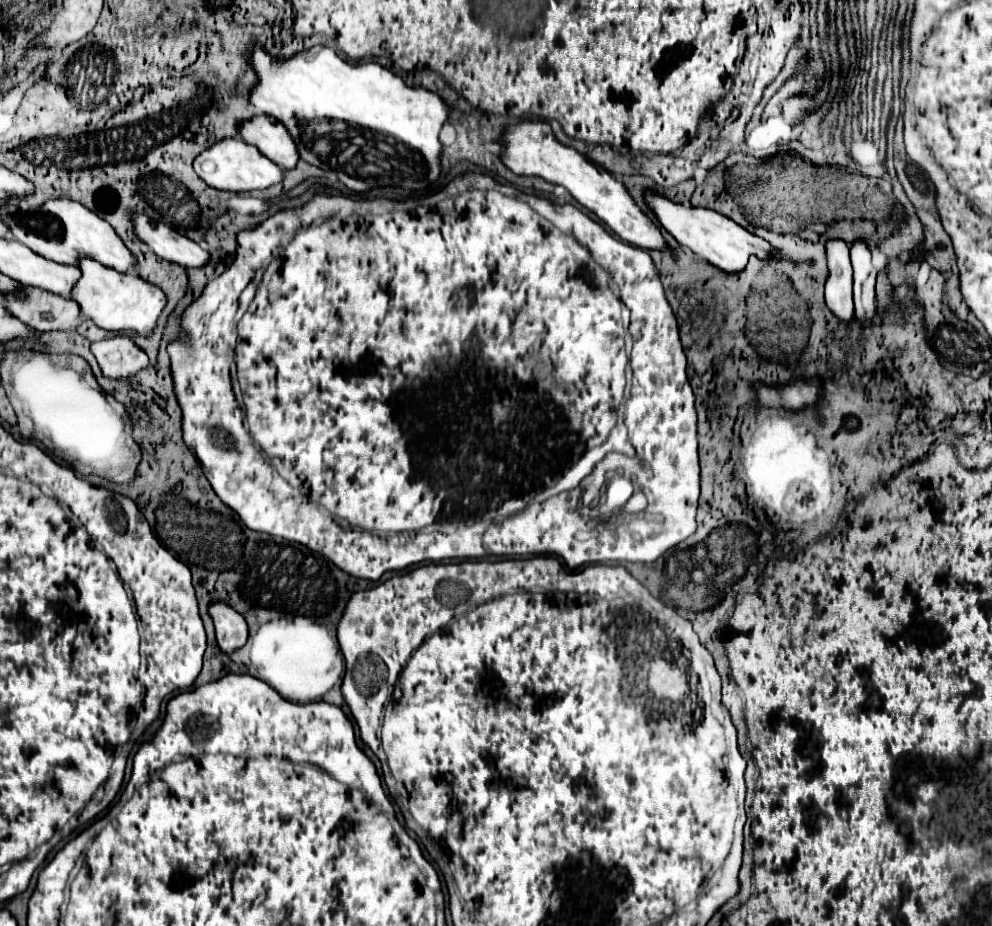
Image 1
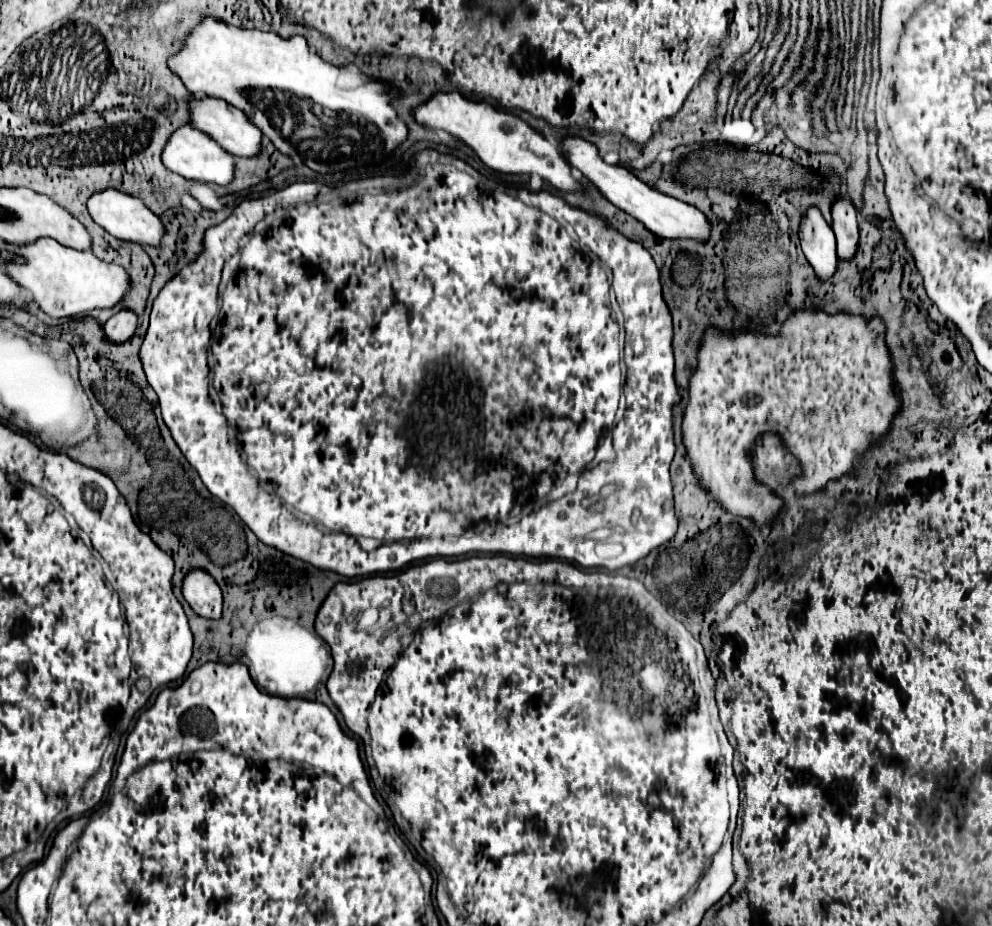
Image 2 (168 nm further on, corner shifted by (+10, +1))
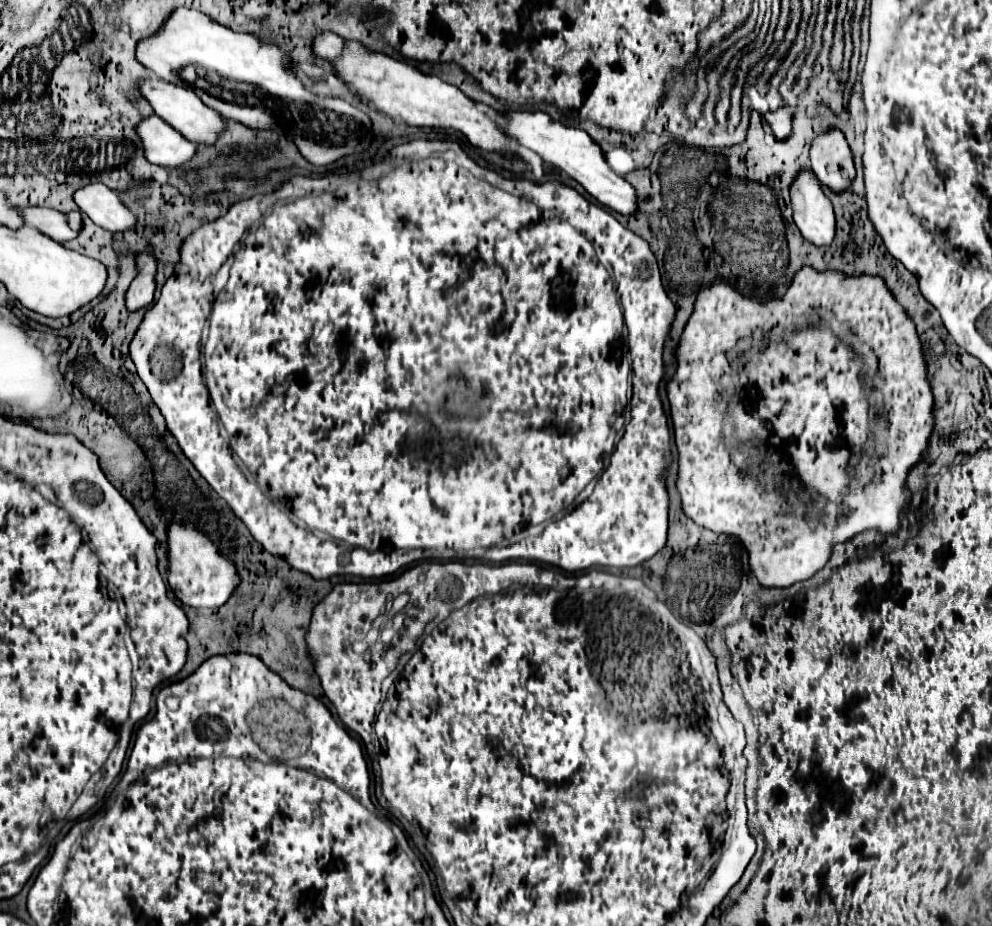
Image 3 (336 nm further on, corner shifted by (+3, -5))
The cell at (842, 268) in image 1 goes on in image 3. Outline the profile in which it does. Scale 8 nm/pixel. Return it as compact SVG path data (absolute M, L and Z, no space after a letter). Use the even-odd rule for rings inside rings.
M811 169L801 171L791 185L793 221L815 247L829 247L835 239L835 215L819 179Z

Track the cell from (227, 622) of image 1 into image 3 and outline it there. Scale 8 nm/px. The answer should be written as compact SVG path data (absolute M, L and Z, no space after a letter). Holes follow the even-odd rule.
M173 523L169 527L169 585L183 605L195 609L217 609L229 599L237 583L239 577L235 573L235 565L221 557L217 547L201 535L197 527L191 527L189 523Z

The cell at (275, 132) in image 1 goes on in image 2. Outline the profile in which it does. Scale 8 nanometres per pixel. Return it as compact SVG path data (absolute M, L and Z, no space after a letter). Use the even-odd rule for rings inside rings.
M192 95L188 99L188 113L190 113L190 125L194 129L200 129L202 133L206 133L208 137L212 137L224 151L228 151L232 155L240 155L240 157L254 157L260 153L262 133L248 121L248 117L244 113L240 113L240 109L224 103L222 99Z

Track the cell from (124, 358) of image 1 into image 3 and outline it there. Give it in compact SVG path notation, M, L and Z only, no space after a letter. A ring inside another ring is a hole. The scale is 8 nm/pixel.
M139 255L137 263L141 267L139 275L133 279L133 283L127 289L125 295L125 307L129 313L135 313L143 307L147 307L153 301L155 293L155 259L149 255Z

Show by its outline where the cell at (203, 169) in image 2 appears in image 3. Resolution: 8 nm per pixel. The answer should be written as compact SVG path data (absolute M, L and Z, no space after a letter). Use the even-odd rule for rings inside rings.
M147 117L137 125L137 133L145 147L145 157L153 165L179 169L197 155L197 145L183 139L179 131L159 117Z

